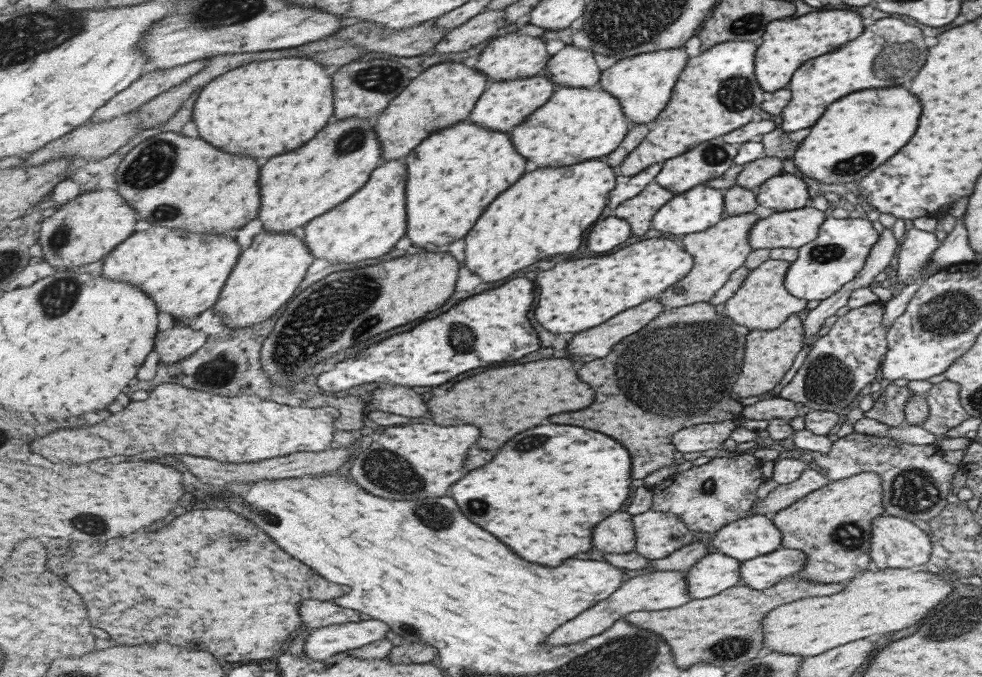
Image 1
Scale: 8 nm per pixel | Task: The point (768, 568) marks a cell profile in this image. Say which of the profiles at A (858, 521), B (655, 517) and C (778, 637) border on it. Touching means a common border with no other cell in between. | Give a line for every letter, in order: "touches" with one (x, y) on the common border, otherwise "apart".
A: touches (801, 553)
B: apart
C: apart

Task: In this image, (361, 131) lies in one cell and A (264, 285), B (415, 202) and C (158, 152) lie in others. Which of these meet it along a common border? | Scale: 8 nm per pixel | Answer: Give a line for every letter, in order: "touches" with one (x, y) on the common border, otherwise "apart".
A: touches (275, 231)
B: apart
C: touches (260, 191)

